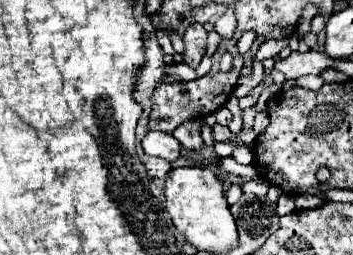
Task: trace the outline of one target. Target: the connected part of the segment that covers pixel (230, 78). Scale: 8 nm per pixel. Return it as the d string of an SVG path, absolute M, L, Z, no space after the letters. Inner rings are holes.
M233 36L233 38L223 38L217 52L215 52L215 58L213 58L213 68L207 76L203 78L195 78L195 80L181 80L181 82L169 82L169 80L163 80L159 82L159 86L153 90L153 96L151 96L151 114L149 114L149 130L161 130L161 132L167 132L171 134L179 124L187 122L187 120L193 120L193 118L199 118L203 120L205 116L213 114L217 108L221 108L231 96L233 96L233 90L235 90L235 84L241 76L241 68L243 68L243 62L245 62L245 56L241 56L235 48L235 40L239 36ZM227 50L233 54L233 66L227 74L219 72L219 56L221 52Z

